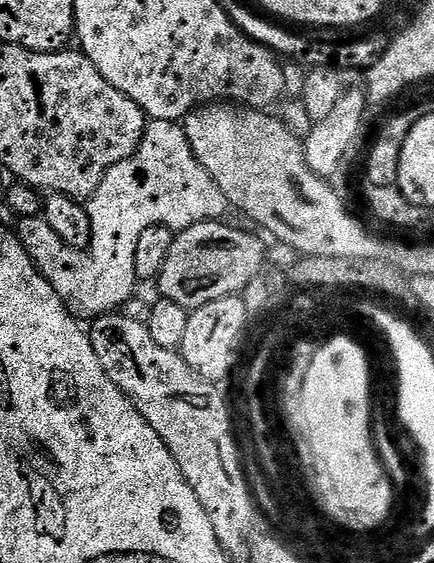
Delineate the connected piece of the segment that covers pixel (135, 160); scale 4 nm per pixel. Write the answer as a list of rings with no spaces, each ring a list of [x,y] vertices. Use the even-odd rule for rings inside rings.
[[[148,120],[138,150],[126,162],[110,166],[86,207],[92,227],[92,243],[87,251],[59,242],[48,244],[50,231],[43,218],[26,217],[14,228],[42,278],[54,286],[58,298],[77,318],[115,313],[135,294],[134,250],[142,230],[166,226],[179,234],[195,224],[219,221],[230,205],[218,182],[210,178],[193,154],[183,123]],[[92,272],[100,280],[92,280]]]

